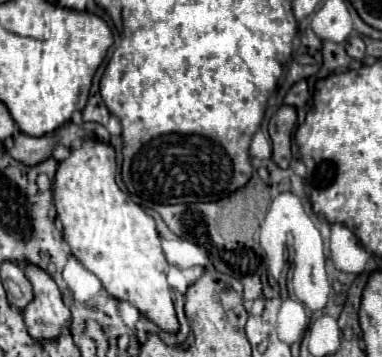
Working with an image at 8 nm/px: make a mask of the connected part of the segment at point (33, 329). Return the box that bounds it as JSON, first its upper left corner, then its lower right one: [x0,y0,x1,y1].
[23,264,71,340]

